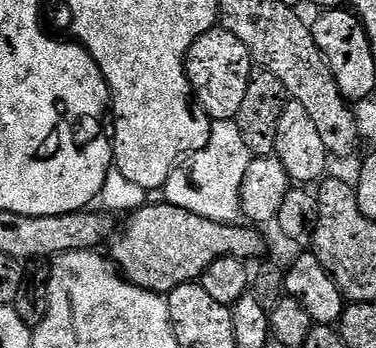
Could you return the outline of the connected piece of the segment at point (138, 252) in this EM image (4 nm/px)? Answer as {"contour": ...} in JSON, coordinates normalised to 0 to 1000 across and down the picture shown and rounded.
{"contour":[[[394,583],[359,603],[335,626],[327,672],[322,658],[293,695],[293,747],[364,825],[441,848],[471,825],[527,810],[556,756],[590,739],[636,739],[665,753],[668,739],[702,736],[705,681],[686,655],[646,641],[566,641],[556,629],[535,629],[535,618],[513,618],[513,606],[481,606],[481,595],[441,583],[420,586]]]}

